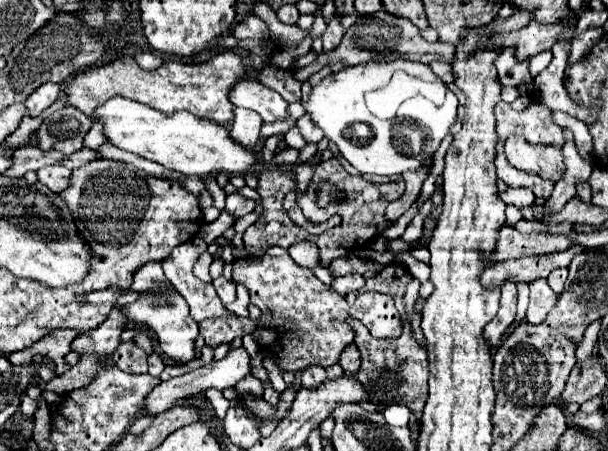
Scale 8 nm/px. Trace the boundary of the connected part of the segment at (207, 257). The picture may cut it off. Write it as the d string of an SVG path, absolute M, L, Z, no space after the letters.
M207 251L197 259L197 263L195 263L195 267L193 267L193 273L195 273L201 281L207 281L207 283L213 281L211 275L209 275L209 265L211 265L211 261L213 261L213 255L207 253Z

